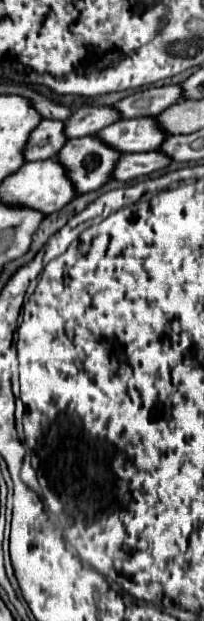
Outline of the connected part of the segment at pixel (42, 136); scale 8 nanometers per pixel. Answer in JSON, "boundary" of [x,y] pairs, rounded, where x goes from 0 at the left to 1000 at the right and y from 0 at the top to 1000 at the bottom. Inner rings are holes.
{"boundary":[[[221,192],[152,211],[152,221],[113,240],[123,262],[142,259],[211,259],[279,250],[279,243],[319,233],[328,221],[309,217],[309,195]]]}

